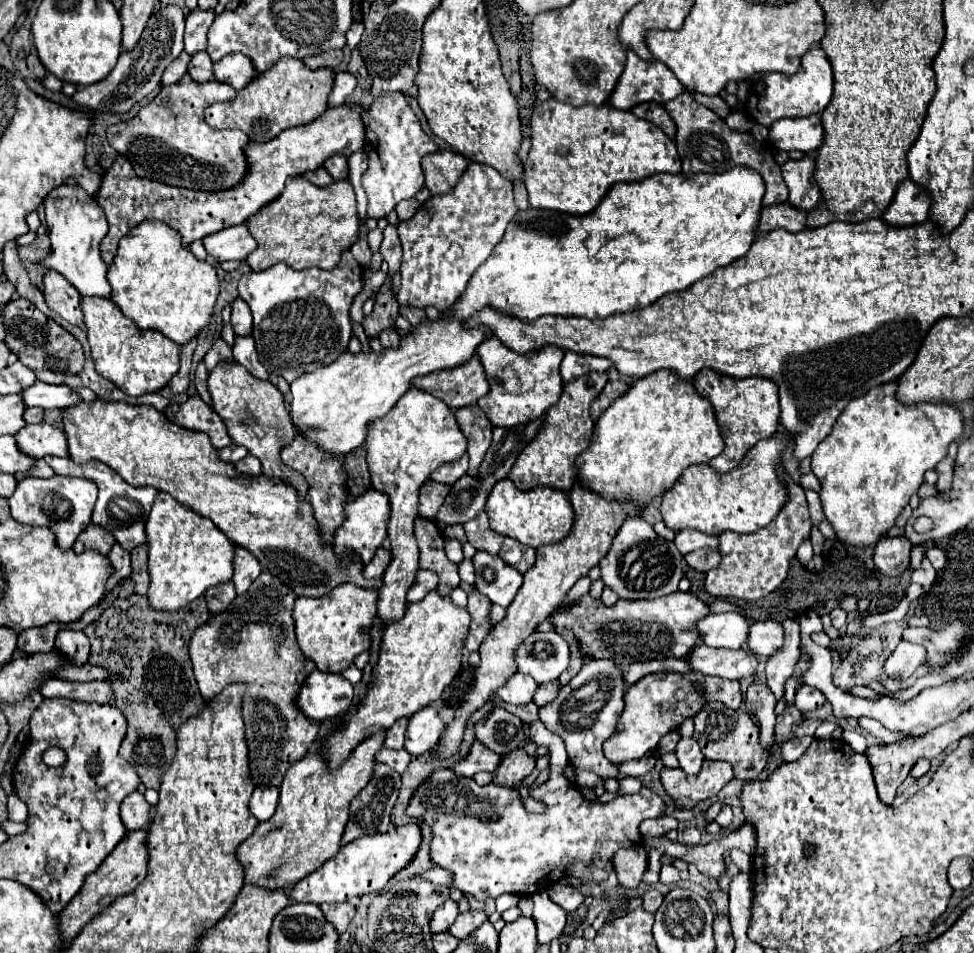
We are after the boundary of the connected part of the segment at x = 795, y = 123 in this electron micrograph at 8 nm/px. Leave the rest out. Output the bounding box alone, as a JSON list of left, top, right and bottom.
[770,115,824,151]

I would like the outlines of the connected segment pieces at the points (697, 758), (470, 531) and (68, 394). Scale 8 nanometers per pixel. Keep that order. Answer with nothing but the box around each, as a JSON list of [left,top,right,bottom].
[[676,737,704,775],[464,511,504,555],[22,381,80,409]]

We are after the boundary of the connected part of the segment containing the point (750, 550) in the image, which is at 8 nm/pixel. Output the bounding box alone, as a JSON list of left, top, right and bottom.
[706,475,812,599]

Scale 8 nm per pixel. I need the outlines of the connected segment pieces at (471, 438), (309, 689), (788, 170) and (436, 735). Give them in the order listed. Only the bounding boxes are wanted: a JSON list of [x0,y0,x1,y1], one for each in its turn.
[[456,405,492,475],[296,669,354,721],[782,157,822,211],[406,705,446,755]]

